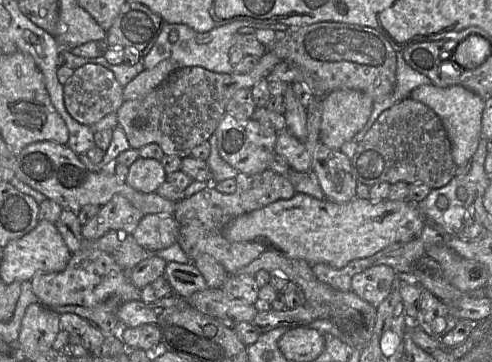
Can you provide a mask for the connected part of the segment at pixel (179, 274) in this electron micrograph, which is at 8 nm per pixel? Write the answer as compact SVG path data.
M167 262L163 276L169 281L174 294L182 298L188 298L196 291L209 288L193 263Z

